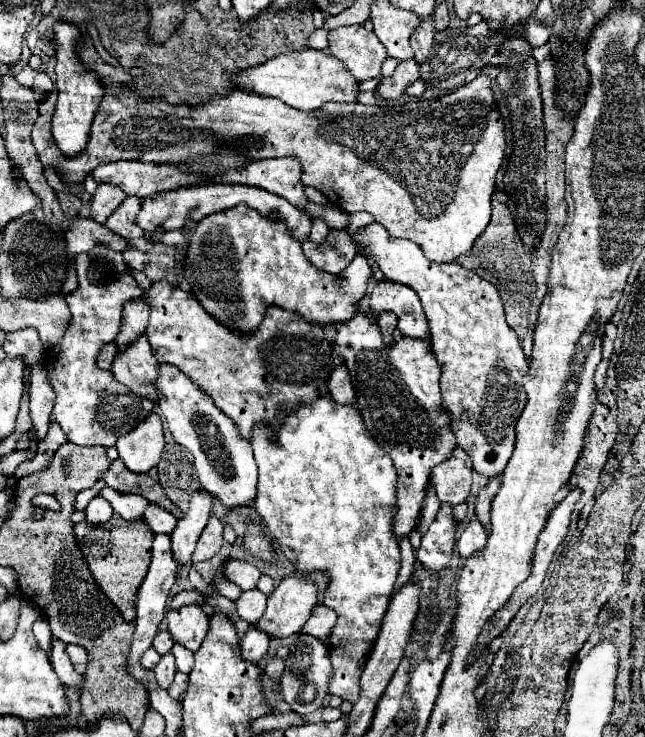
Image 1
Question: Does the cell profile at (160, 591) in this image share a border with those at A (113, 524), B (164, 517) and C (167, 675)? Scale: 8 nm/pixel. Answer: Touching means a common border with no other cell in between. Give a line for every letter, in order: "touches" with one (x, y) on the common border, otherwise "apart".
A: touches (144, 577)
B: touches (162, 533)
C: touches (155, 678)

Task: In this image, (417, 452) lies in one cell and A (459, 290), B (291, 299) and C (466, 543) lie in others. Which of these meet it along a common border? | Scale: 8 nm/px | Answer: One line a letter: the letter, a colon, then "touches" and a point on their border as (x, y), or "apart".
A: touches (441, 391)
B: touches (348, 319)
C: apart

